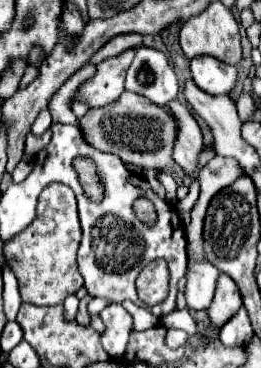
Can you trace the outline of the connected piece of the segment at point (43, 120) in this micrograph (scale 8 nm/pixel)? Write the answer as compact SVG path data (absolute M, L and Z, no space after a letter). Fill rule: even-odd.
M43 108L43 110L39 112L39 116L37 116L37 120L35 120L33 126L31 126L31 134L41 136L49 126L51 126L51 114L49 114L47 108Z

